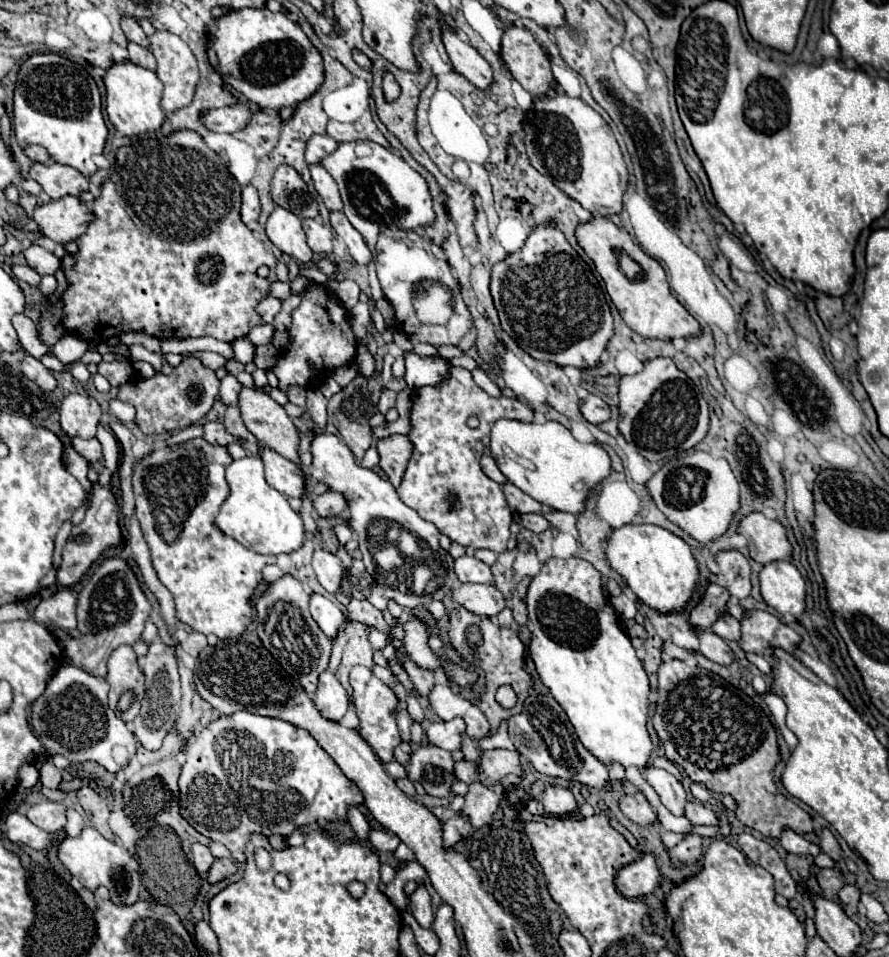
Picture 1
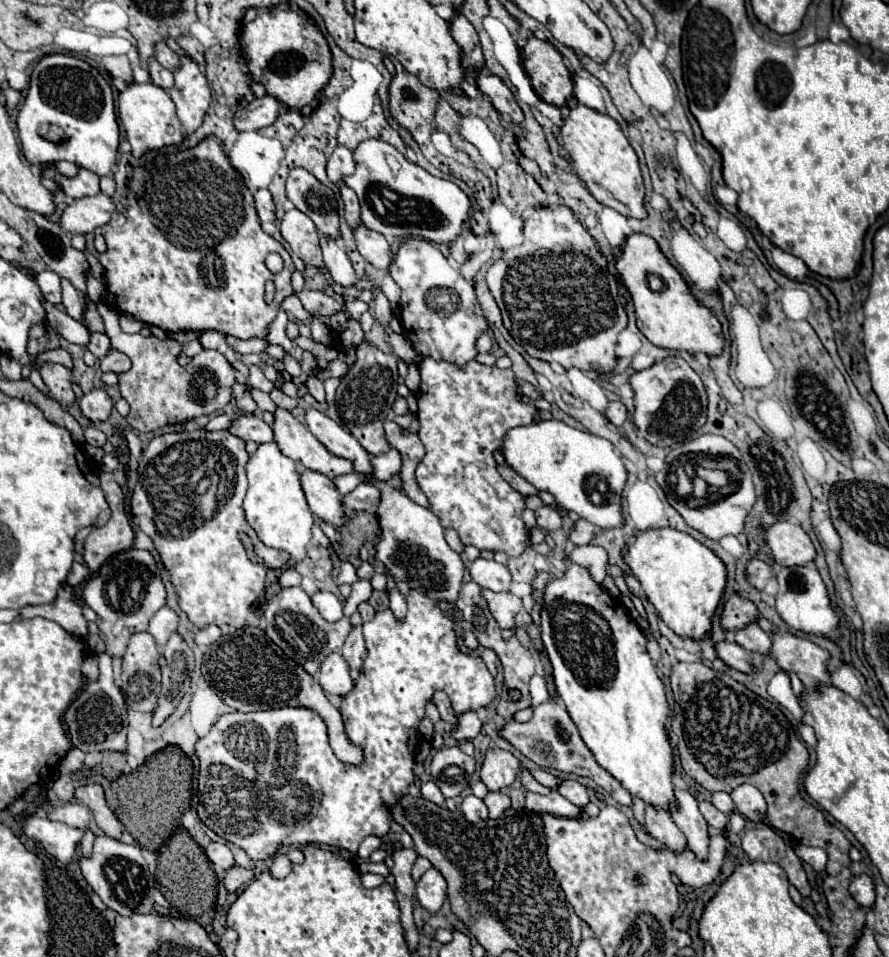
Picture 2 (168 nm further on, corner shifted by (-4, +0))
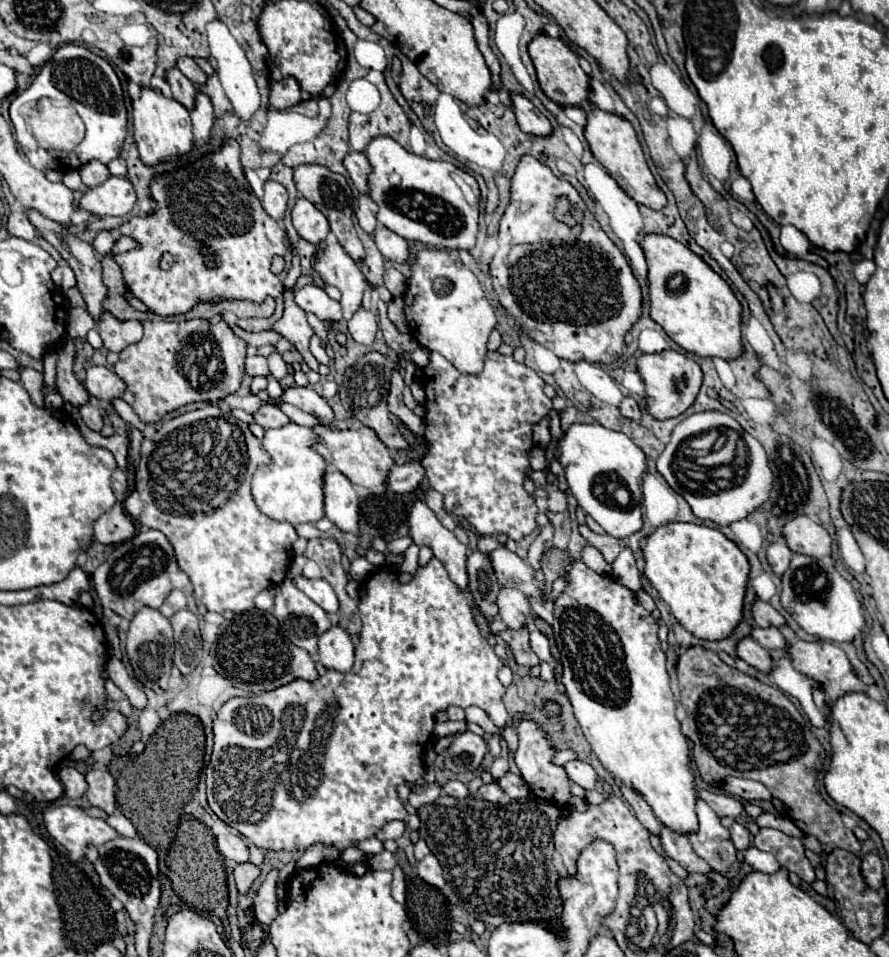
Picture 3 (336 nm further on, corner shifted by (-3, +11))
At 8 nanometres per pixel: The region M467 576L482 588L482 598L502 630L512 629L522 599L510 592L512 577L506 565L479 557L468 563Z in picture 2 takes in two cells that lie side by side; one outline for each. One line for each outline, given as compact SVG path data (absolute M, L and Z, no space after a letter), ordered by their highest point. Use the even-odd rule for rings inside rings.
M479 557L468 563L467 576L482 589L501 592L510 591L512 577L506 565L496 563L492 559Z
M482 589L482 598L487 602L487 607L499 628L512 629L516 615L523 609L522 599L510 591L496 592L489 589Z

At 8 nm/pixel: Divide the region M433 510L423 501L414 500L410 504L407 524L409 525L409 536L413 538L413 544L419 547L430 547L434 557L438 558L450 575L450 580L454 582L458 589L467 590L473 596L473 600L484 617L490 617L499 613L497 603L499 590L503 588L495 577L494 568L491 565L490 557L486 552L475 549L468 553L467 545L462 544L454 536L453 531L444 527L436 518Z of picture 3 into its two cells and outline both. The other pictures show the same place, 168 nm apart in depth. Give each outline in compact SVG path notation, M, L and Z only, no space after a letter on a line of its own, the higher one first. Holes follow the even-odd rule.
M414 500L410 504L407 524L409 536L413 544L419 547L430 547L434 557L438 558L450 575L458 589L469 589L469 576L467 574L467 545L462 544L454 536L453 531L444 527L436 518L433 510L423 501Z
M475 549L468 553L467 574L469 576L469 592L481 614L484 617L498 614L498 593L503 586L495 577L494 568L486 552Z

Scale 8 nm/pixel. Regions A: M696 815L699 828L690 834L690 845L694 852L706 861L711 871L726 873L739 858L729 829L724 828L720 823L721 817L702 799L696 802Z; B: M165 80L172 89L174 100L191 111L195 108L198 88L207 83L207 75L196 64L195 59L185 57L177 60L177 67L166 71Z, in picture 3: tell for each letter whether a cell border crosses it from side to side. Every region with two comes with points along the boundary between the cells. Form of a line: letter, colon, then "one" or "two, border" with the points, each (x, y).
A: one
B: two, border (176, 67), (187, 77), (197, 88)

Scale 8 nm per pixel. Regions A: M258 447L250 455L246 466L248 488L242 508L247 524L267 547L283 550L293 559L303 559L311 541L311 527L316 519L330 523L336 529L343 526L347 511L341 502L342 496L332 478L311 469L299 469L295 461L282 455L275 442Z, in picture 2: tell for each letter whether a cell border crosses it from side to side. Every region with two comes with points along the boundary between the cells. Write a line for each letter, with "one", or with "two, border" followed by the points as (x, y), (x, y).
A: two, border (299, 469), (297, 472), (302, 493), (306, 505), (315, 519)

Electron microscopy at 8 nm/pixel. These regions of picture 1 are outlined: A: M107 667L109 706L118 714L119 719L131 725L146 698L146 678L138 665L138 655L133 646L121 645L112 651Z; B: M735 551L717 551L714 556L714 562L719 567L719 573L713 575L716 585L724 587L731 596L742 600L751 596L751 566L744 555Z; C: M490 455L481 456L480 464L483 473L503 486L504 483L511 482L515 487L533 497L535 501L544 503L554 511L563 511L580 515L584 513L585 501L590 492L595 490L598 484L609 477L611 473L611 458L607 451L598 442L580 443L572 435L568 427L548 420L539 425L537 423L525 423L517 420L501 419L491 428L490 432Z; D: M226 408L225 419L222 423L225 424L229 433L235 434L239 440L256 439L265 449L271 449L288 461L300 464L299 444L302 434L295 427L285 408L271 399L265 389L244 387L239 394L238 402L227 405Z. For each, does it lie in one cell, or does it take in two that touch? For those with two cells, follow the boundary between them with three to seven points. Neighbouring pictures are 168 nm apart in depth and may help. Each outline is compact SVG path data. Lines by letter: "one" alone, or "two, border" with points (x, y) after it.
A: one
B: one
C: two, border (490, 454), (498, 469), (508, 481)
D: two, border (237, 402), (244, 426), (253, 438)

